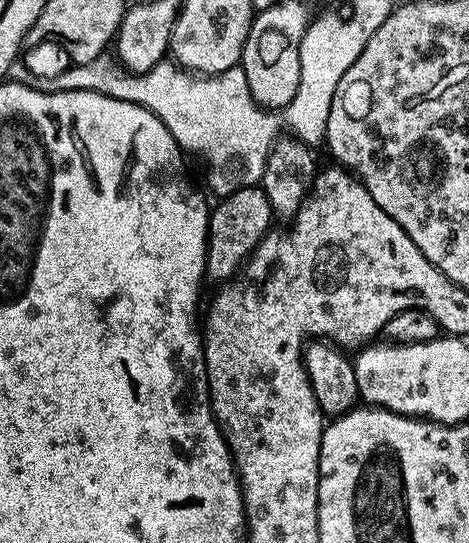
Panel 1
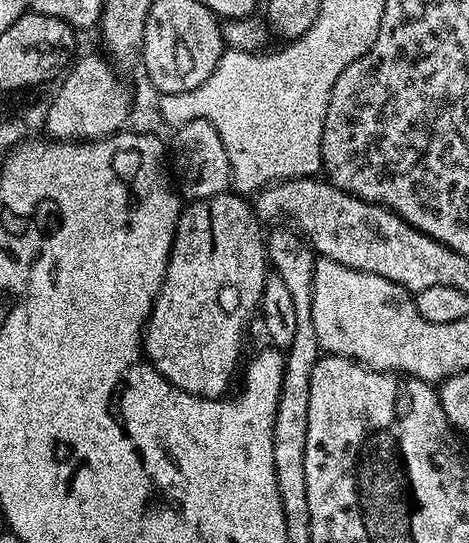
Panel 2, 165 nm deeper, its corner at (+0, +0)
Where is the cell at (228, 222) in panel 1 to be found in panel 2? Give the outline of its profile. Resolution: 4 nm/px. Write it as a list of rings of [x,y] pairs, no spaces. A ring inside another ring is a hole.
[[[226,191],[205,200],[193,200],[181,211],[164,284],[156,296],[142,337],[143,355],[162,378],[186,394],[207,400],[215,400],[227,393],[224,391],[236,372],[248,323],[257,315],[264,279],[270,271],[265,252],[265,229],[260,229],[262,224],[253,205],[244,200],[247,199],[243,195]]]

